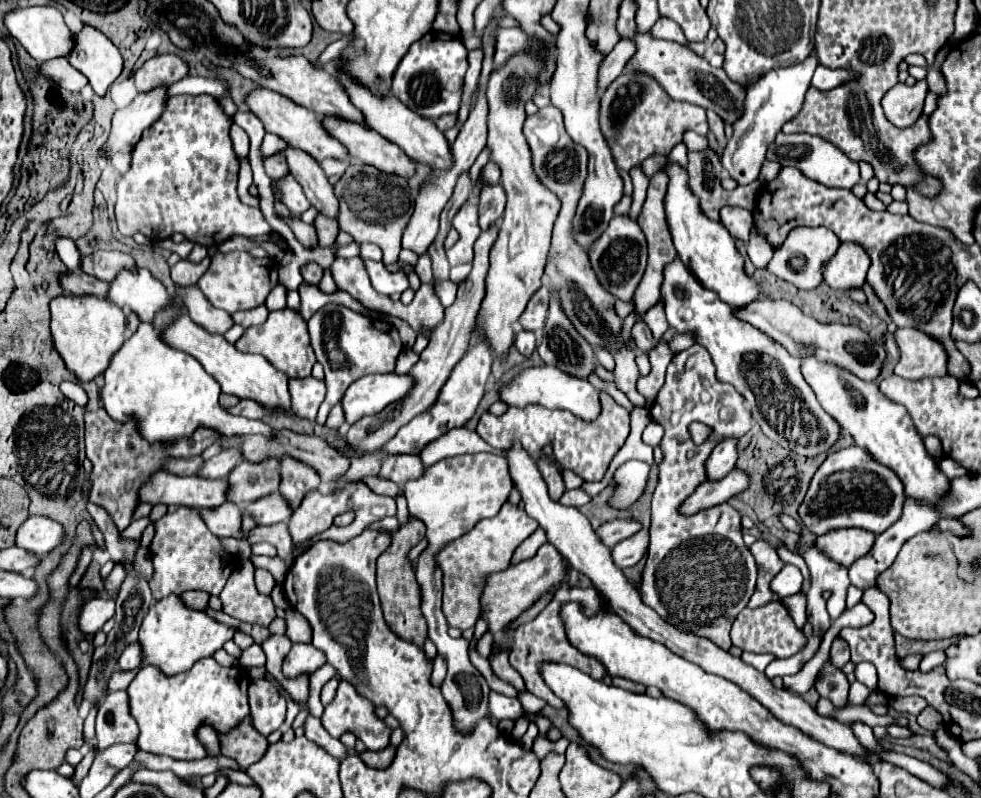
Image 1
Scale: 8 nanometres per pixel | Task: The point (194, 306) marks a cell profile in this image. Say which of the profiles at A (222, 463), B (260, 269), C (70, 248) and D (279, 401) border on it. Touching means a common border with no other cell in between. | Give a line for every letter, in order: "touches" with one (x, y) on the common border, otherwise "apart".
A: apart
B: touches (210, 302)
C: apart
D: touches (200, 326)

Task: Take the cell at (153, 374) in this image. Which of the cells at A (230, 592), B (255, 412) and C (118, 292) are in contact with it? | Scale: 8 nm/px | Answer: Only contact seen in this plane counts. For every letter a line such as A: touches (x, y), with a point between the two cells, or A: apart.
A: apart
B: touches (241, 415)
C: touches (160, 310)

